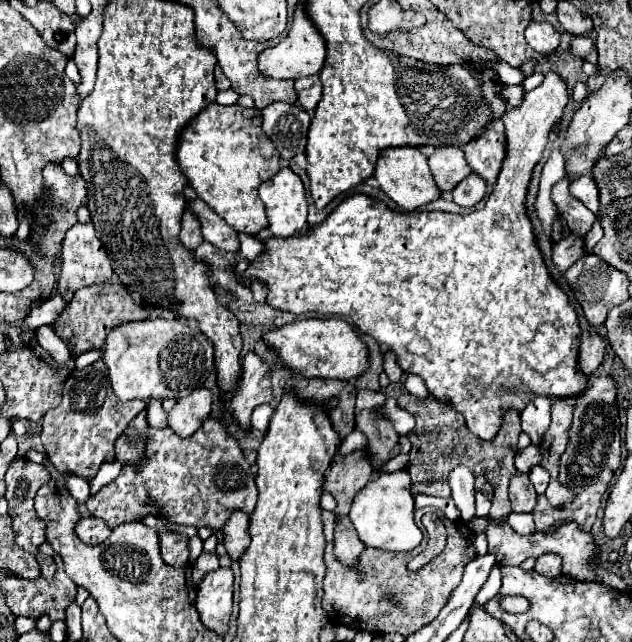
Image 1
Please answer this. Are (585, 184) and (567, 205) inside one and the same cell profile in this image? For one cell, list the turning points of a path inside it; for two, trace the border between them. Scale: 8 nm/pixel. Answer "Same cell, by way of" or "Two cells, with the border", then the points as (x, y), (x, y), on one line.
Two cells, with the border (570, 181), (570, 195), (572, 195), (574, 199), (581, 201), (581, 204), (584, 204), (590, 211), (592, 211), (592, 213), (599, 215)

